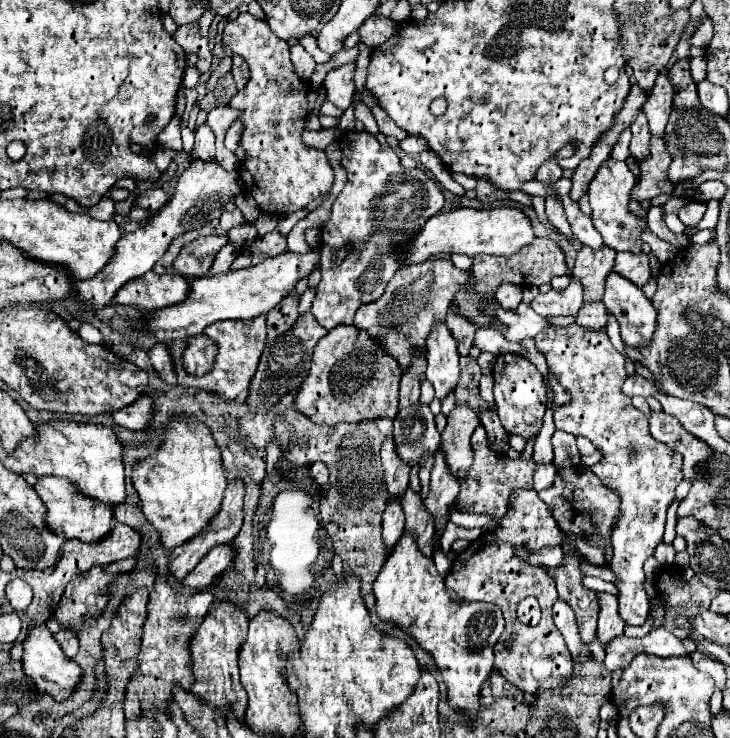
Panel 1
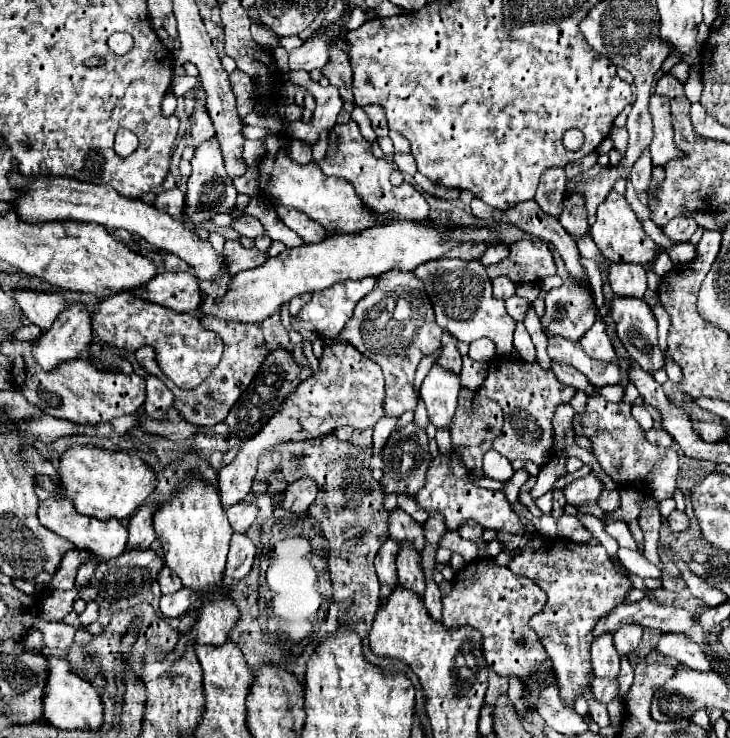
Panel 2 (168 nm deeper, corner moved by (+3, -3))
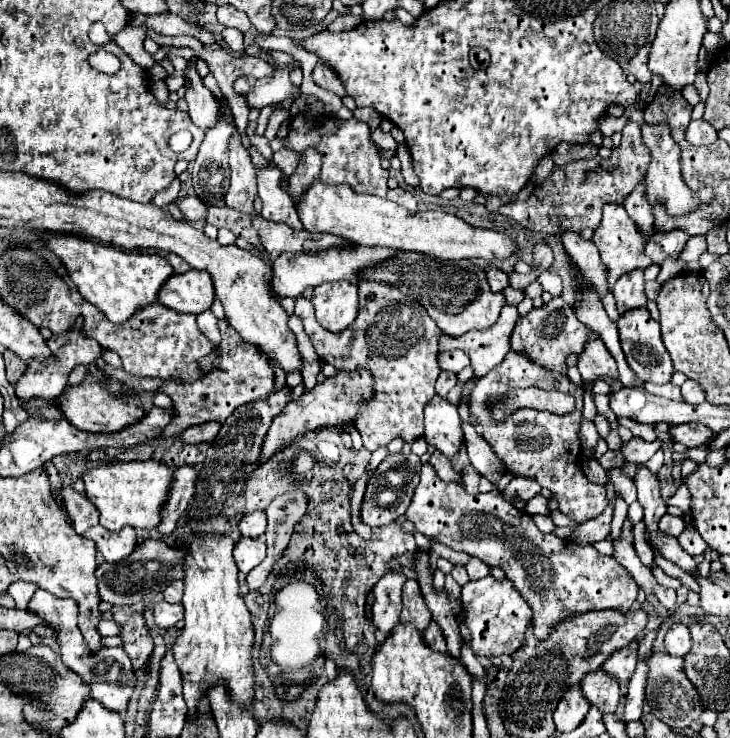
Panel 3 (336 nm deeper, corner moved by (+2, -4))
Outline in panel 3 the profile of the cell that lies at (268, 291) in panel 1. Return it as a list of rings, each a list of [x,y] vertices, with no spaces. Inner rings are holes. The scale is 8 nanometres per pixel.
[[[348,246],[348,248],[330,248],[326,252],[318,252],[318,254],[300,254],[300,252],[282,252],[280,256],[276,256],[276,260],[272,262],[272,290],[276,296],[298,296],[302,294],[306,288],[314,288],[322,282],[336,282],[336,280],[348,280],[348,282],[356,282],[358,274],[364,266],[370,264],[378,264],[390,256],[394,256],[398,250],[392,248],[380,248],[380,246]]]

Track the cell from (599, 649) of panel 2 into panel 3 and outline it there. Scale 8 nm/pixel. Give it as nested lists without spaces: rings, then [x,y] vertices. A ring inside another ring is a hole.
[[[604,670],[584,676],[580,688],[582,688],[582,696],[586,696],[590,706],[598,708],[602,714],[616,712],[620,700],[620,688]]]

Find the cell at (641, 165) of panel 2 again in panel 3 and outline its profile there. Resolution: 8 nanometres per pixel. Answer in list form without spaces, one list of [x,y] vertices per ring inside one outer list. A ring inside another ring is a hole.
[[[638,184],[632,190],[632,194],[626,198],[624,208],[628,216],[638,224],[638,232],[642,232],[646,240],[650,240],[650,234],[654,234],[654,214],[644,198],[644,184]]]

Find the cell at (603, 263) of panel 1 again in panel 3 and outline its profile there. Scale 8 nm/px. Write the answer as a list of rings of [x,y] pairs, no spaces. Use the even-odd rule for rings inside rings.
[[[552,298],[550,304],[534,308],[526,316],[518,318],[518,324],[514,326],[514,332],[510,336],[510,350],[526,356],[542,368],[548,368],[548,372],[566,374],[566,358],[570,354],[578,356],[586,346],[586,338],[588,328],[576,318],[574,310],[570,306],[564,306],[562,298]]]

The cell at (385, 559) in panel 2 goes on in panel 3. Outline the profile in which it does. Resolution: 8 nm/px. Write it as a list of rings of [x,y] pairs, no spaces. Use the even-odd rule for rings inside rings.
[[[388,572],[380,578],[372,590],[374,604],[372,604],[372,624],[382,634],[388,636],[398,626],[398,616],[402,610],[402,584],[404,576],[398,572]]]

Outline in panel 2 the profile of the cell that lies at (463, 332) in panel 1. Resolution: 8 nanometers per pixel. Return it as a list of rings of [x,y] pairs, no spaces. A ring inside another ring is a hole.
[[[447,331],[443,333],[441,339],[441,355],[439,355],[439,365],[445,369],[451,369],[455,373],[461,371],[461,353],[457,351],[457,339],[453,339],[453,335],[447,335]]]

